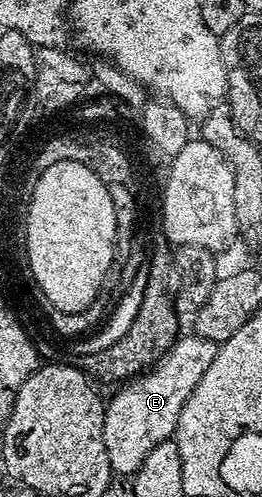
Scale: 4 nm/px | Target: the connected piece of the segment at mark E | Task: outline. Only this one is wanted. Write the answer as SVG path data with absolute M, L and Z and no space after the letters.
M194 332L184 333L161 361L155 363L145 374L132 378L120 385L106 403L103 412L103 435L105 452L109 452L109 464L116 475L134 475L145 460L145 456L175 433L177 416L185 400L197 388L201 376L209 372L209 364L217 356L219 346L199 337Z

